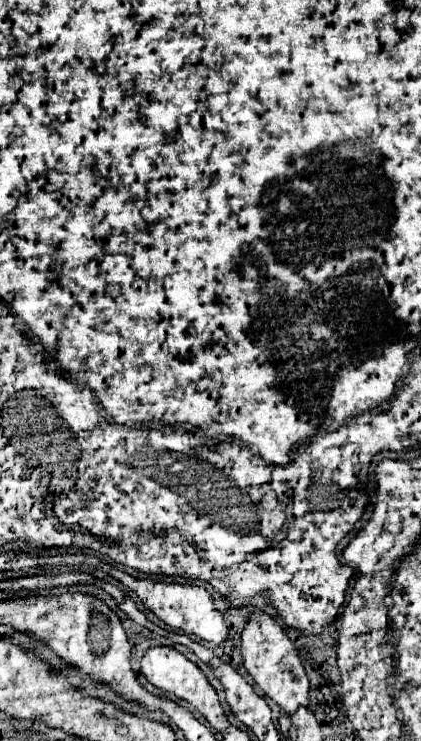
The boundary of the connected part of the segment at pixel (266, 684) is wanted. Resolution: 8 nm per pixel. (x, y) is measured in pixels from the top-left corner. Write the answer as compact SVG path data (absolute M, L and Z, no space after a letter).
M257 607L251 609L249 619L241 631L241 655L247 673L255 679L261 691L271 697L281 709L285 709L287 713L295 713L297 707L309 705L309 679L293 641L271 615L259 611Z

